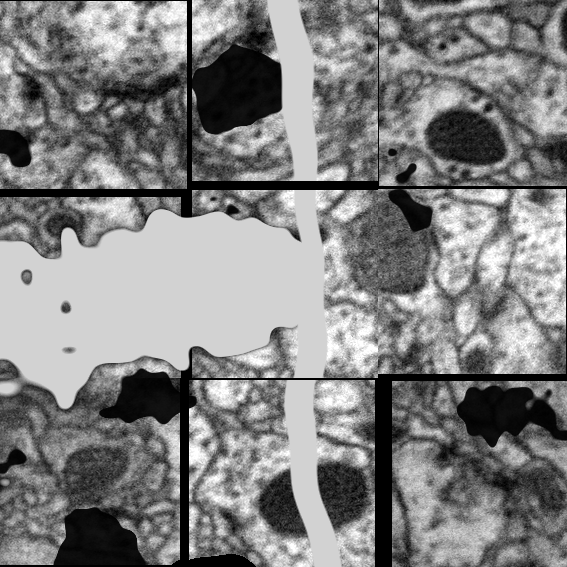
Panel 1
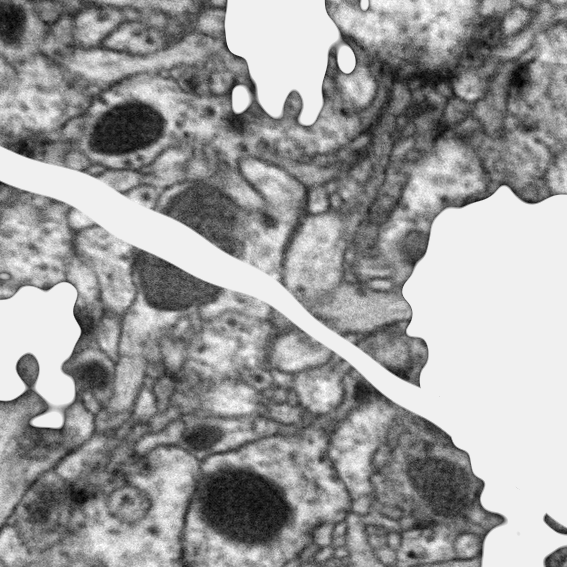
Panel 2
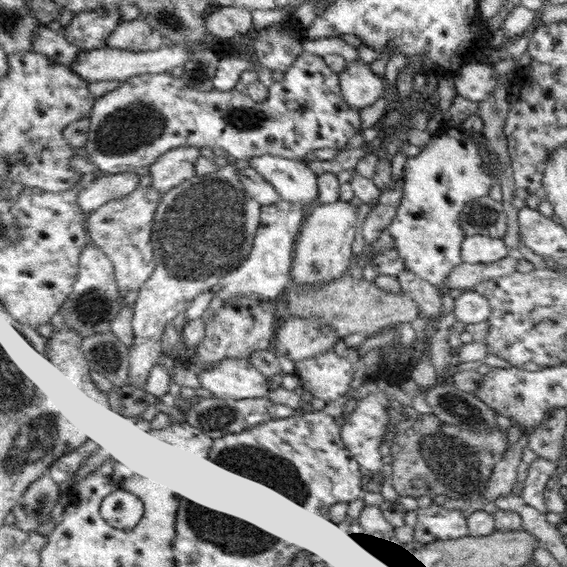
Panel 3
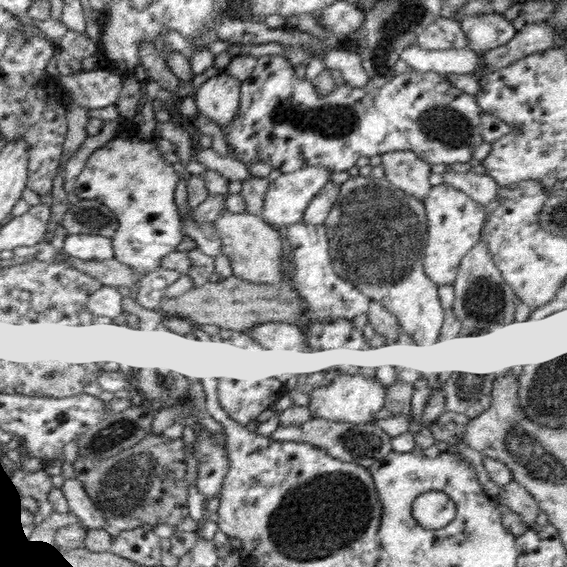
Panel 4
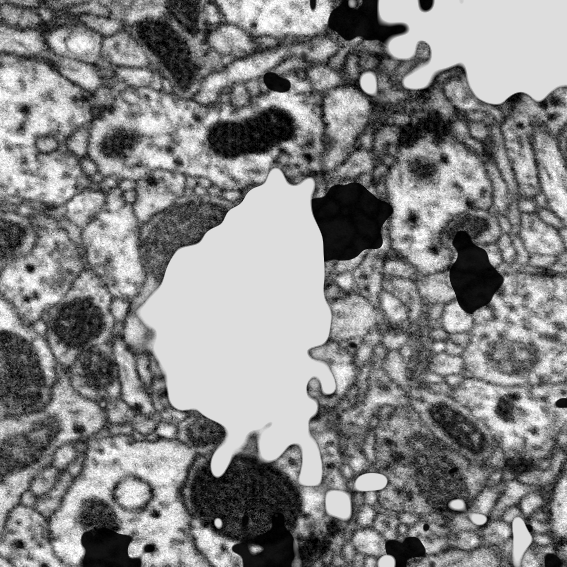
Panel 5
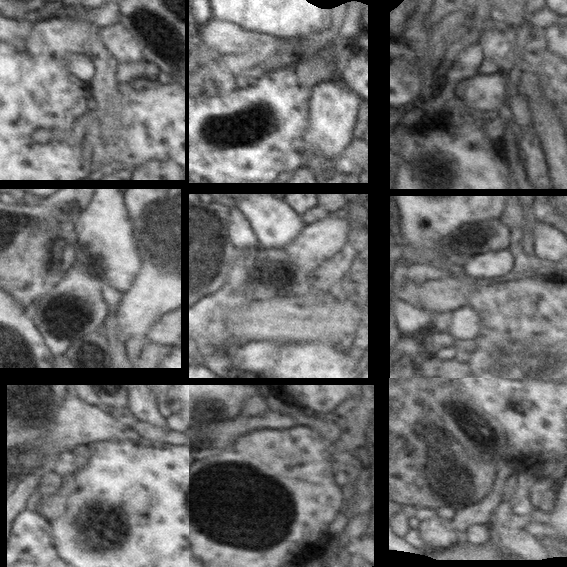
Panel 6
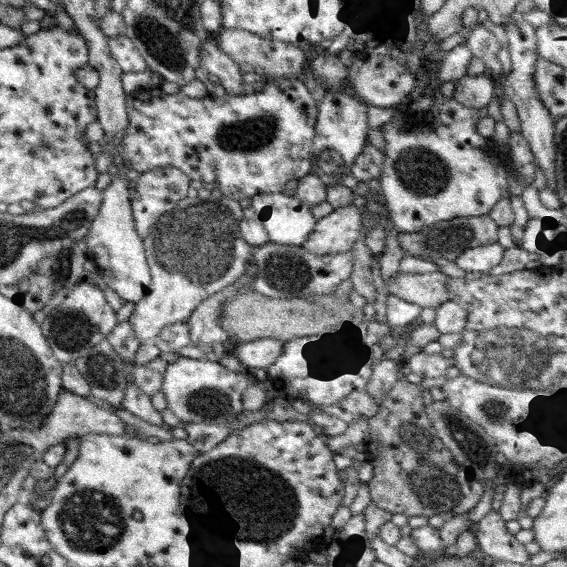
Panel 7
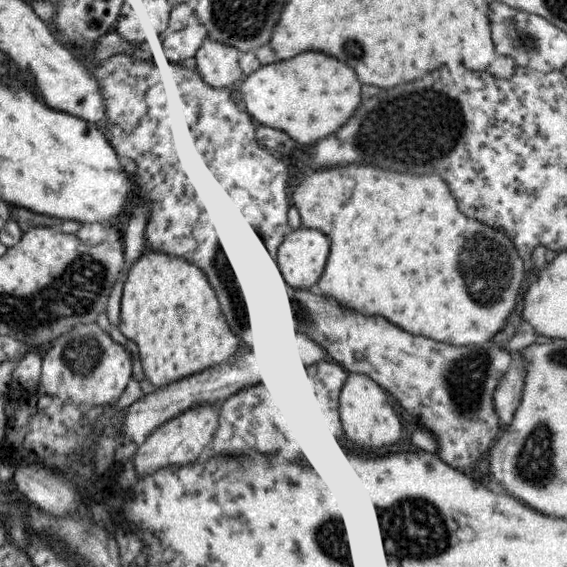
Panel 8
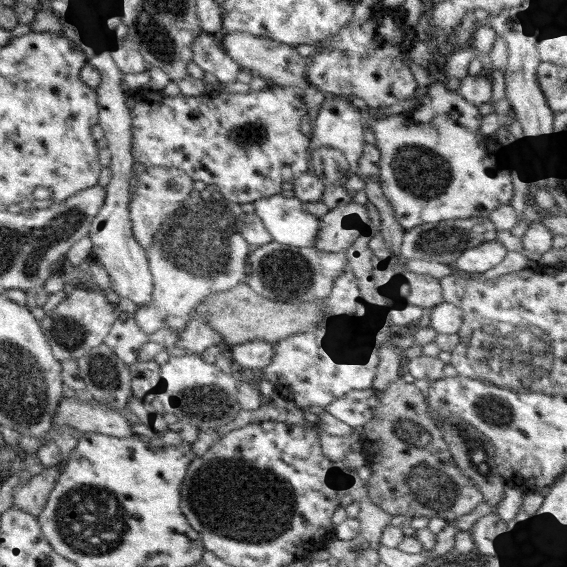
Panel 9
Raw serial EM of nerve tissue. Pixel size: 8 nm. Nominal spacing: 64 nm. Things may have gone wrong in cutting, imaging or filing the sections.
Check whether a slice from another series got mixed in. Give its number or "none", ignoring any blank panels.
8

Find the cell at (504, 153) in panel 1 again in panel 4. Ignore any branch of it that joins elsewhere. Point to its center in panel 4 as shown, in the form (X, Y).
(276, 119)

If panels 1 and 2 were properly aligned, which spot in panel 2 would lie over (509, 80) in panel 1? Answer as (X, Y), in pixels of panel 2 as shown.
(79, 76)

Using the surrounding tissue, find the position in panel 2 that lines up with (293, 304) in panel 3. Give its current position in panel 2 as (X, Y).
(279, 324)

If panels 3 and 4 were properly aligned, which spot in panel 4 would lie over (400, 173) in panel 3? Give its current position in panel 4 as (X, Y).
(177, 183)

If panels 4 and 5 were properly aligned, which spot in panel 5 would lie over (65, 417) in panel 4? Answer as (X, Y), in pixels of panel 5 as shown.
(501, 407)

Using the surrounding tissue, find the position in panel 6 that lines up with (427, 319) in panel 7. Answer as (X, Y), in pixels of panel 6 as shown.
(438, 325)

